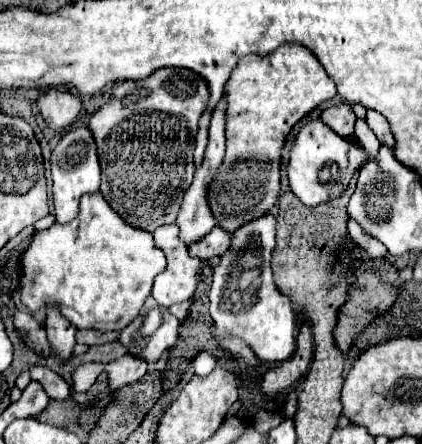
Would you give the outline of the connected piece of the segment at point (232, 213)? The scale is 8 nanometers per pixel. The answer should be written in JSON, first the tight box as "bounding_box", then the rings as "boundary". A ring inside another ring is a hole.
{"bounding_box":[209,44,337,234],"boundary":[[[285,44],[271,52],[269,56],[245,56],[237,68],[233,70],[231,78],[225,84],[227,92],[227,152],[223,166],[219,168],[211,188],[209,188],[209,204],[215,214],[215,220],[221,228],[229,234],[235,232],[241,224],[267,214],[275,200],[279,198],[279,160],[281,160],[281,146],[285,136],[291,128],[313,108],[321,102],[331,100],[337,94],[333,80],[329,80],[327,72],[321,68],[321,62],[309,48],[303,44]]]}

